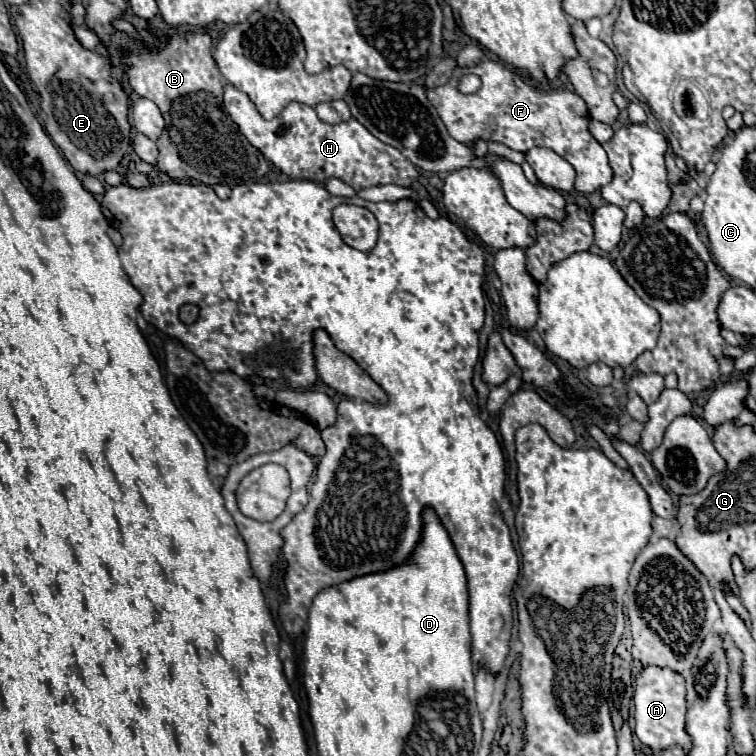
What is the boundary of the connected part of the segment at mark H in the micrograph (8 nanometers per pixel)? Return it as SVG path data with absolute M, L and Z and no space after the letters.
M229 83L223 85L223 105L231 119L239 125L239 131L249 139L249 143L261 149L261 153L291 179L323 183L329 177L337 177L359 191L363 187L389 183L409 187L419 175L415 165L401 151L379 141L353 117L349 121L329 125L317 117L313 107L291 103L277 117L265 121L251 99Z

